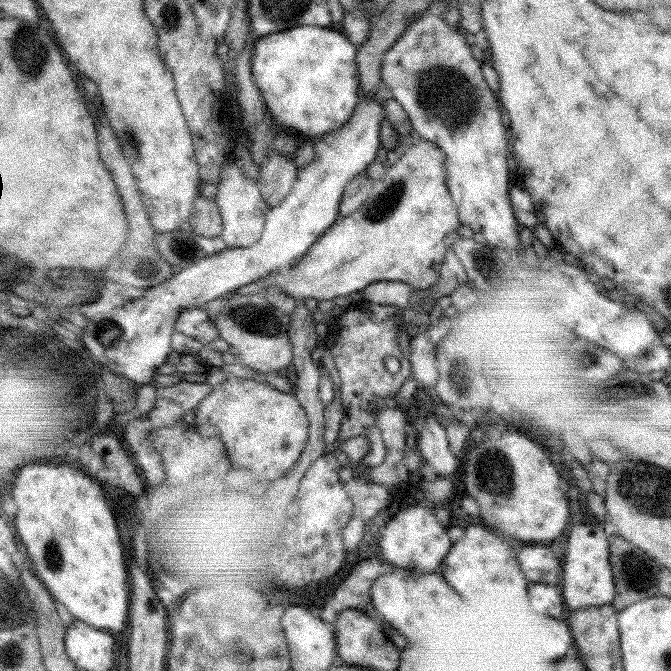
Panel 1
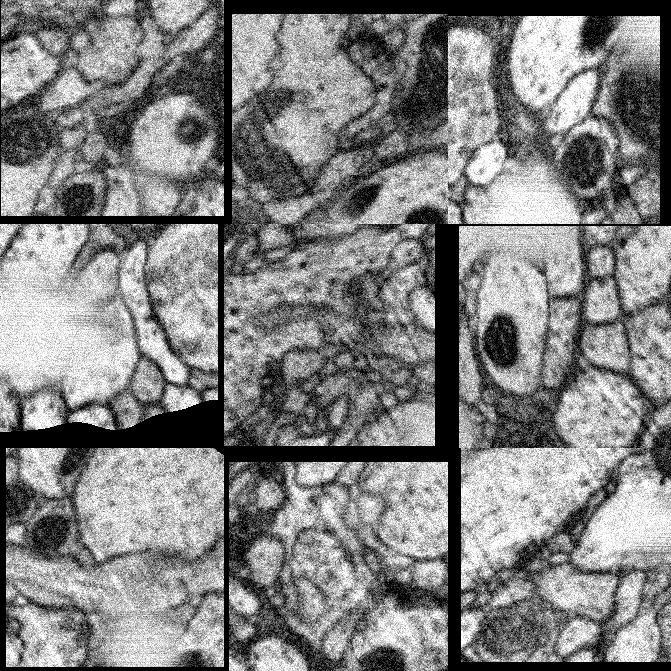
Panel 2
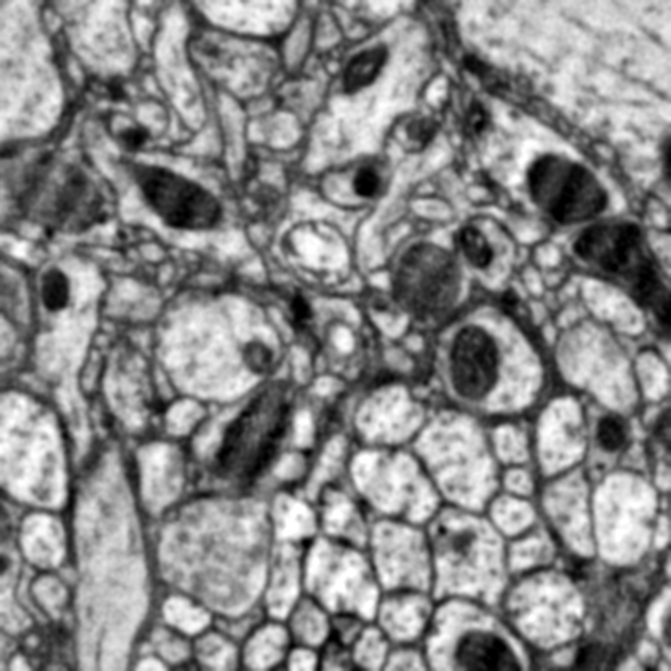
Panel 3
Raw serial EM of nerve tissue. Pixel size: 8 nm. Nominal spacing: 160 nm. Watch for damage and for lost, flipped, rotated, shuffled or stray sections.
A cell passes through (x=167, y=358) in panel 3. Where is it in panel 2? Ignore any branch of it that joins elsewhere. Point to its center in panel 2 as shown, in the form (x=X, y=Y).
(x=430, y=478)

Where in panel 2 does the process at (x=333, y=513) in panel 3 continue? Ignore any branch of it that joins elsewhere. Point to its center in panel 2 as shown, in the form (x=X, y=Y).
(x=98, y=282)

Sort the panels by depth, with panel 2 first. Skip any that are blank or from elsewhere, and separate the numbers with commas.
2, 1, 3

